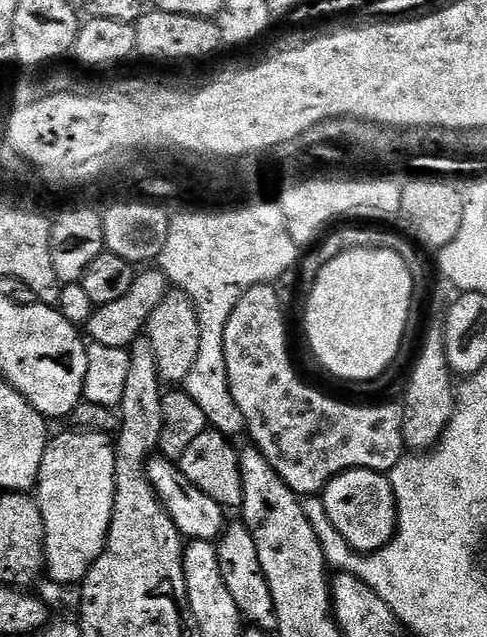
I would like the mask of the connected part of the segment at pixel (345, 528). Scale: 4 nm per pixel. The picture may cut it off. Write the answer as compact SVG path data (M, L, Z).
M349 470L331 480L320 497L335 535L343 538L356 552L384 548L398 532L398 501L385 473Z

